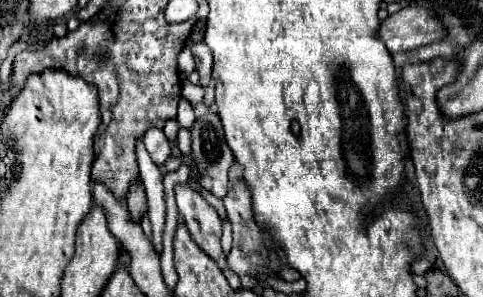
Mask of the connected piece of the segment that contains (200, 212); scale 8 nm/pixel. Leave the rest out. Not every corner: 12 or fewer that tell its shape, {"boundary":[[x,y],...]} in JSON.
{"boundary":[[190,184],[176,204],[198,246],[224,268],[220,216]]}

